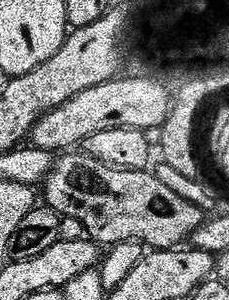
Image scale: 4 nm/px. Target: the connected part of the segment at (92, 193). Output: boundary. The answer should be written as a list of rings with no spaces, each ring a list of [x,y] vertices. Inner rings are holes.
[[[75,154],[60,155],[52,163],[41,191],[47,199],[44,200],[46,207],[61,218],[77,218],[96,244],[134,244],[147,250],[178,248],[186,245],[195,231],[203,227],[204,209],[181,198],[181,194],[173,194],[154,171],[111,168],[86,154],[71,155]]]

